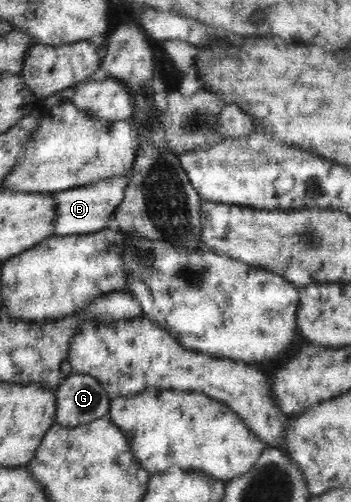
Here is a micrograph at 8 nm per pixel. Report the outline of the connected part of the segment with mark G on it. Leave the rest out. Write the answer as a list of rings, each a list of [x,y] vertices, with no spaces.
[[[71,373],[56,390],[56,422],[60,425],[76,427],[109,415],[111,399],[93,375]]]

